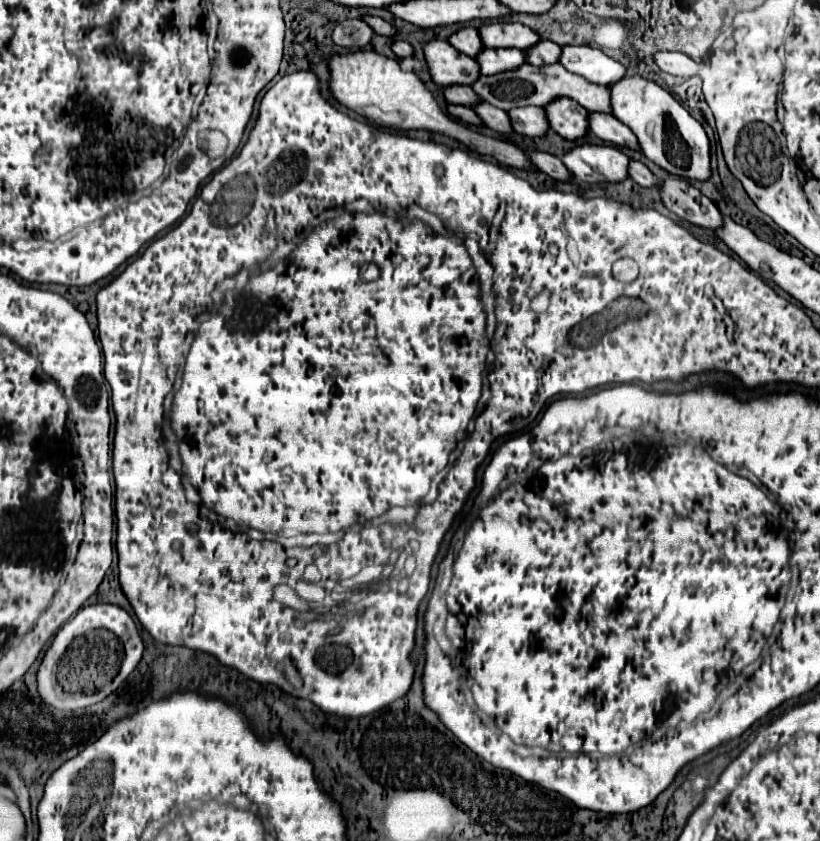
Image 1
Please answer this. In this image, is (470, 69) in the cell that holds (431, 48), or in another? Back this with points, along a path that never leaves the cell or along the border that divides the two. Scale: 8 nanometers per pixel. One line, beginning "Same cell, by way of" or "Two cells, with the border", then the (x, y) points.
Same cell, by way of (450, 61)

